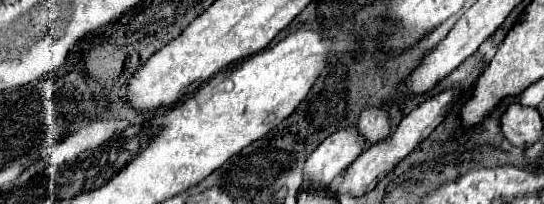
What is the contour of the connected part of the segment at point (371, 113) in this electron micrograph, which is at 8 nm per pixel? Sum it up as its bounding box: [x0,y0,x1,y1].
[359,106,391,144]

